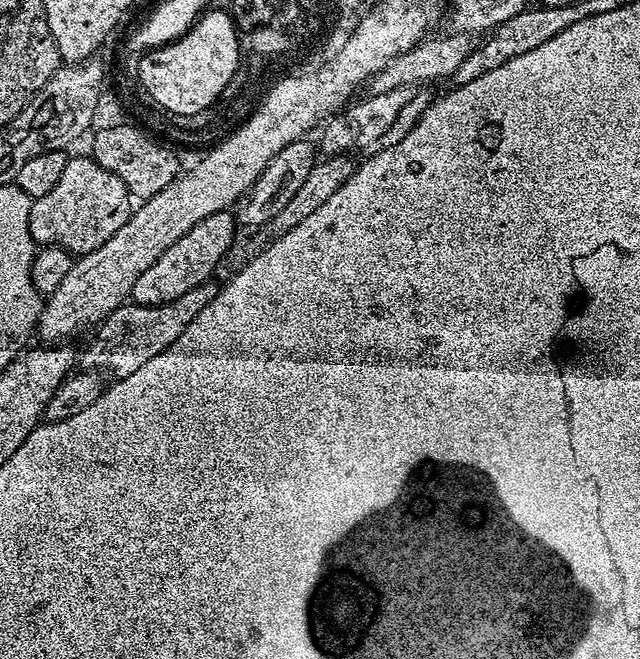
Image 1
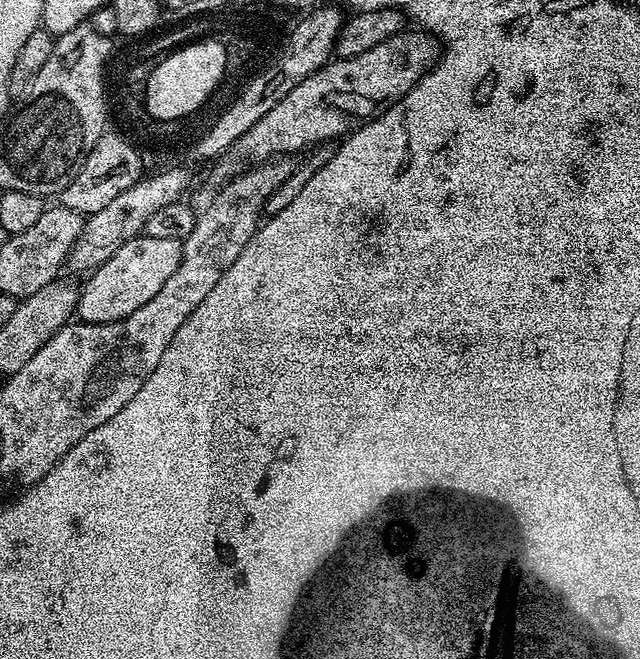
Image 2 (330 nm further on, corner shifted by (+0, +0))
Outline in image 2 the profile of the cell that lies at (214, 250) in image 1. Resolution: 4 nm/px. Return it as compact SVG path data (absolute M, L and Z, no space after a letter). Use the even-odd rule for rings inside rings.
M141 234L126 241L110 258L106 258L106 262L91 269L89 280L78 292L76 316L86 324L105 324L134 314L134 310L146 306L146 302L162 290L170 274L178 270L178 262L182 262L182 244L174 238L152 238Z

